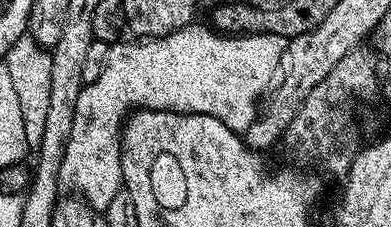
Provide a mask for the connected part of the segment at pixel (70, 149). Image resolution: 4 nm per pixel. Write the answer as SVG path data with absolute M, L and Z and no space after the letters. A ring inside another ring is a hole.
M191 23L163 37L119 40L110 45L100 79L83 84L72 115L72 131L64 147L58 179L63 190L77 195L95 211L105 211L108 203L123 192L122 184L122 127L131 111L167 109L170 113L199 113L212 115L232 132L245 134L246 128L258 115L260 98L270 85L280 63L283 38L261 33L251 37L223 35L213 28Z

